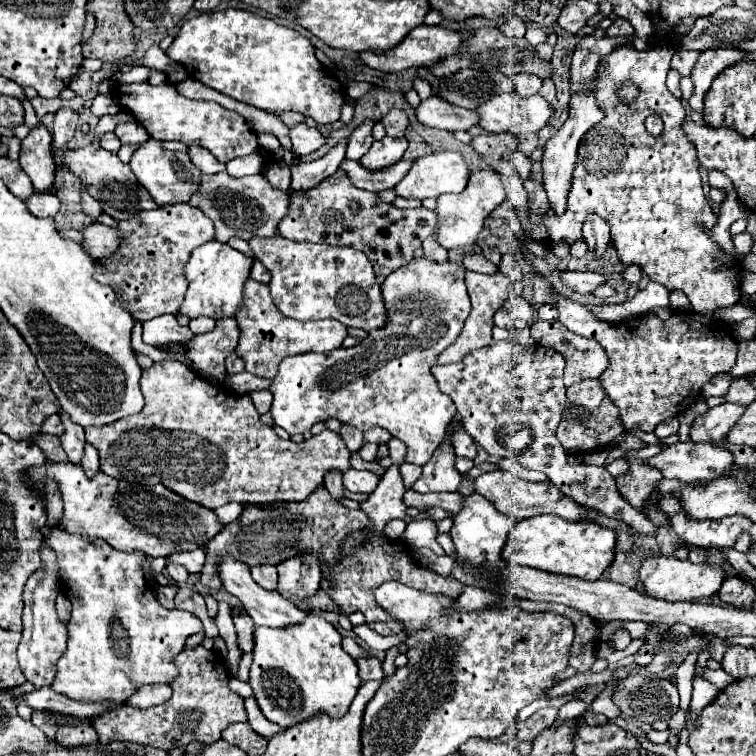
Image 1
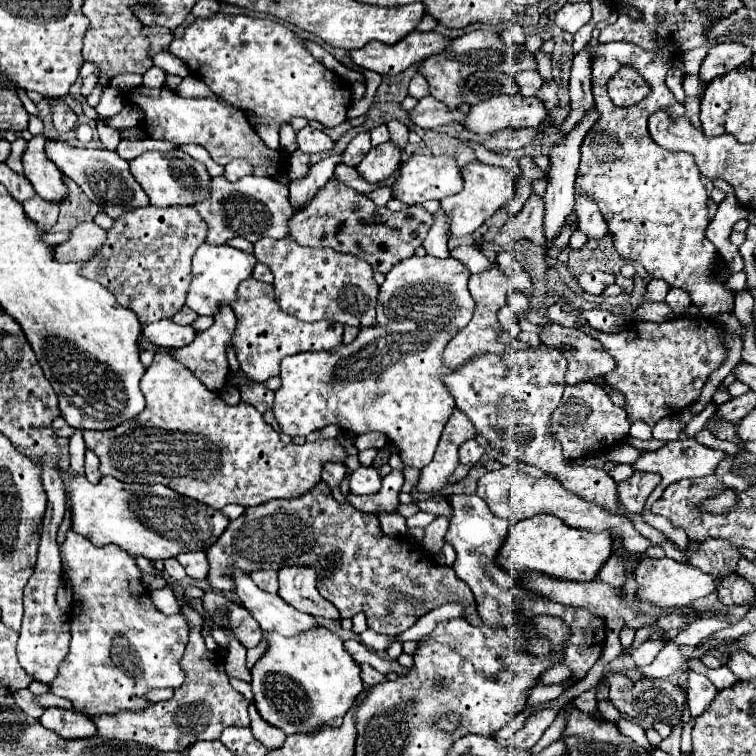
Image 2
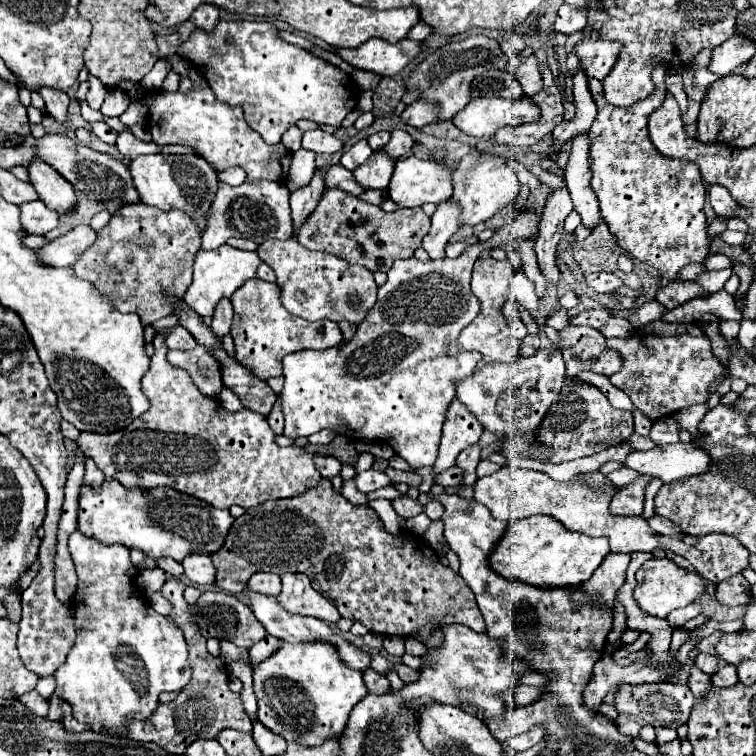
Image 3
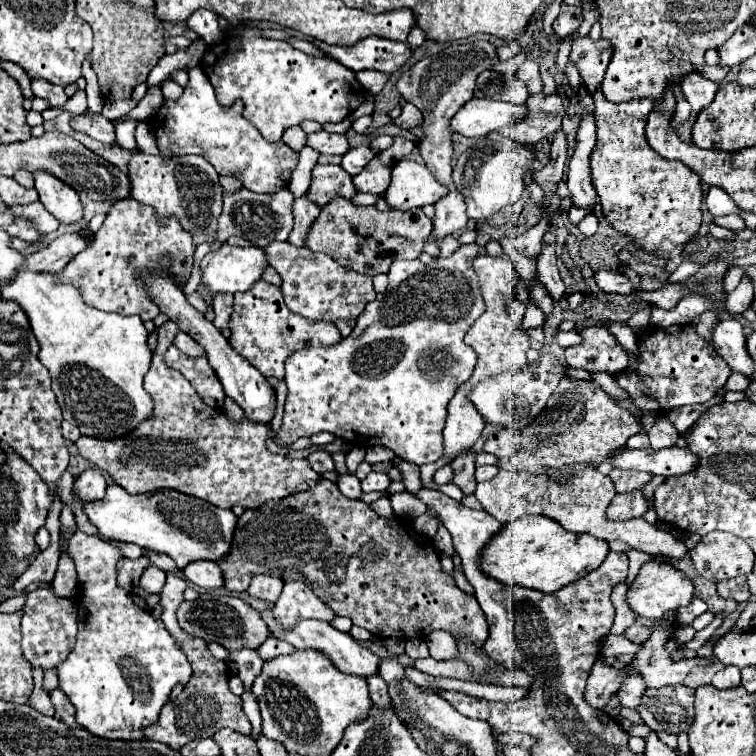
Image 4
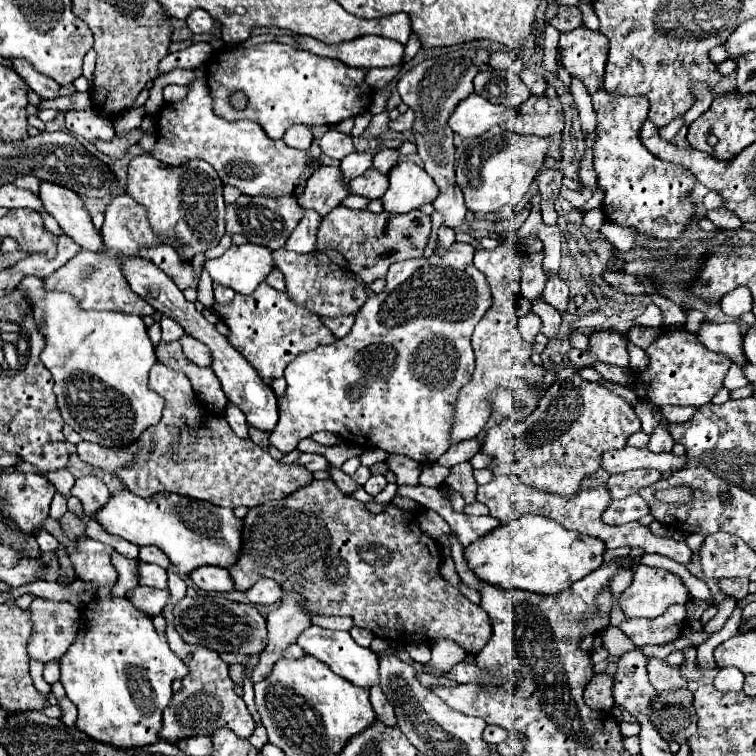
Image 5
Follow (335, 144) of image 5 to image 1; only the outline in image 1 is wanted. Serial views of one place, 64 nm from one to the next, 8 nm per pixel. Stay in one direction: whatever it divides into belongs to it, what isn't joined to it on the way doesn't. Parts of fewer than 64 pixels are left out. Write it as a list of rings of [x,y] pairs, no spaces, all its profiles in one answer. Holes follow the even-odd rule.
[[[300,122],[290,128],[290,142],[292,142],[292,152],[296,156],[306,156],[318,150],[326,142],[326,138],[316,128],[308,126],[306,122]]]

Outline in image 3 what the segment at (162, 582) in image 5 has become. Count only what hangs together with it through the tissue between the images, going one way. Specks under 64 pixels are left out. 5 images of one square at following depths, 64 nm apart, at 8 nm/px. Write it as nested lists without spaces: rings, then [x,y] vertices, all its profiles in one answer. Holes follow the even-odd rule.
[[[160,568],[142,570],[142,572],[136,576],[136,584],[138,584],[146,594],[160,592],[162,586],[164,586],[164,582],[166,582],[166,574],[164,574],[164,570],[160,570]]]

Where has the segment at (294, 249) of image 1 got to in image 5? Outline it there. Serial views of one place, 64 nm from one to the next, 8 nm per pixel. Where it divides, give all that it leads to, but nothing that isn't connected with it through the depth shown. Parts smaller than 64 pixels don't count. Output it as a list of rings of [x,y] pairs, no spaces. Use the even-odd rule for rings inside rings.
[[[276,248],[272,250],[272,260],[276,268],[284,274],[288,298],[294,304],[308,308],[312,314],[320,318],[338,318],[356,314],[368,300],[368,286],[364,282],[358,282],[350,272],[332,264],[332,260],[328,260],[324,254],[318,252],[296,254],[288,252],[286,248]]]

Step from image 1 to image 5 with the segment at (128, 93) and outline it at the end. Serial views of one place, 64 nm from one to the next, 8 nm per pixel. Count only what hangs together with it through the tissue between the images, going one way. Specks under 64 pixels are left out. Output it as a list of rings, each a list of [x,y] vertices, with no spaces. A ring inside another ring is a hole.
[[[196,76],[188,84],[188,94],[176,104],[166,104],[158,116],[158,142],[152,152],[154,158],[180,166],[190,158],[202,158],[212,164],[222,182],[236,186],[248,196],[284,196],[292,194],[294,184],[304,176],[308,178],[320,160],[308,162],[304,150],[284,144],[284,140],[270,140],[260,126],[252,120],[224,120],[212,108],[212,94],[204,76]]]

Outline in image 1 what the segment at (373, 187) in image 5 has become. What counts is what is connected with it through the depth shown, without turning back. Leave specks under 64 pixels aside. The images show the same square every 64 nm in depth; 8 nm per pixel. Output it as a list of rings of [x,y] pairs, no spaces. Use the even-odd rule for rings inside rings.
[[[384,136],[382,140],[374,140],[370,150],[360,158],[360,164],[368,170],[380,170],[386,168],[402,158],[402,154],[408,148],[406,138],[390,138]]]

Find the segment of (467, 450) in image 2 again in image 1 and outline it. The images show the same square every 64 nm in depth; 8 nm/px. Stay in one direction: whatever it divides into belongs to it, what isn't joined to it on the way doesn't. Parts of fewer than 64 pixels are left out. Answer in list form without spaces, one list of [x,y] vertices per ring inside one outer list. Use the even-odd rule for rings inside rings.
[[[454,424],[448,428],[448,438],[456,450],[456,456],[464,458],[476,458],[476,444],[470,440],[470,436],[460,428],[460,424]]]

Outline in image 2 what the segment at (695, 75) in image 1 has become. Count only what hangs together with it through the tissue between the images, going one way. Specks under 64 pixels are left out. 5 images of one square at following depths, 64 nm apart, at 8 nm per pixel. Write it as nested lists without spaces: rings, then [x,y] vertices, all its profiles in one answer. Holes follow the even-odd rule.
[[[716,44],[710,48],[710,52],[706,54],[702,66],[700,66],[700,80],[702,86],[706,86],[708,82],[712,82],[716,76],[726,74],[732,68],[742,66],[744,62],[748,62],[752,56],[752,50],[740,44]]]

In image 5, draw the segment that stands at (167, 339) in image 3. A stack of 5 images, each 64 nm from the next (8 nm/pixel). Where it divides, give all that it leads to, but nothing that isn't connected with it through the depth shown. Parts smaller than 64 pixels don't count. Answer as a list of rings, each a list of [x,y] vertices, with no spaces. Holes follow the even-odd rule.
[[[184,334],[180,338],[180,344],[182,344],[182,350],[188,360],[192,360],[194,364],[200,364],[200,366],[210,366],[210,350],[202,342]]]

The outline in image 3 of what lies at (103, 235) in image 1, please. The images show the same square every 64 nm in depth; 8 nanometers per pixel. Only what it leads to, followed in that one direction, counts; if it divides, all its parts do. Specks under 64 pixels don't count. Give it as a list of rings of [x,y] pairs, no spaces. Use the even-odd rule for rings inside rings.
[[[76,226],[68,234],[40,248],[40,260],[48,266],[72,266],[84,254],[84,250],[88,250],[96,242],[96,238],[98,232],[90,226]]]

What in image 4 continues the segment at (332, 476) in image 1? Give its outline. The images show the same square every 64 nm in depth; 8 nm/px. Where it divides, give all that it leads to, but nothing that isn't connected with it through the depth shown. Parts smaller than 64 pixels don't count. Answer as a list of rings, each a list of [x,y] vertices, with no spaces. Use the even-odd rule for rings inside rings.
[[[312,452],[308,456],[308,462],[310,466],[318,472],[318,474],[324,474],[324,472],[334,472],[336,466],[334,466],[334,460],[328,452]]]

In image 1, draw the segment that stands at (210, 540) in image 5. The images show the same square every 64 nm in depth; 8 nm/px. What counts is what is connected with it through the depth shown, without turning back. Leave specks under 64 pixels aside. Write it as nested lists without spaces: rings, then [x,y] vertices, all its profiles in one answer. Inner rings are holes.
[[[44,462],[42,466],[24,470],[24,482],[46,500],[46,482],[54,480],[60,488],[64,512],[58,522],[68,534],[78,534],[84,540],[104,538],[116,550],[142,550],[148,556],[166,556],[176,550],[196,550],[208,544],[220,532],[216,514],[200,504],[194,504],[162,484],[142,486],[126,480],[116,480],[102,470],[94,478],[86,478],[80,464]]]

